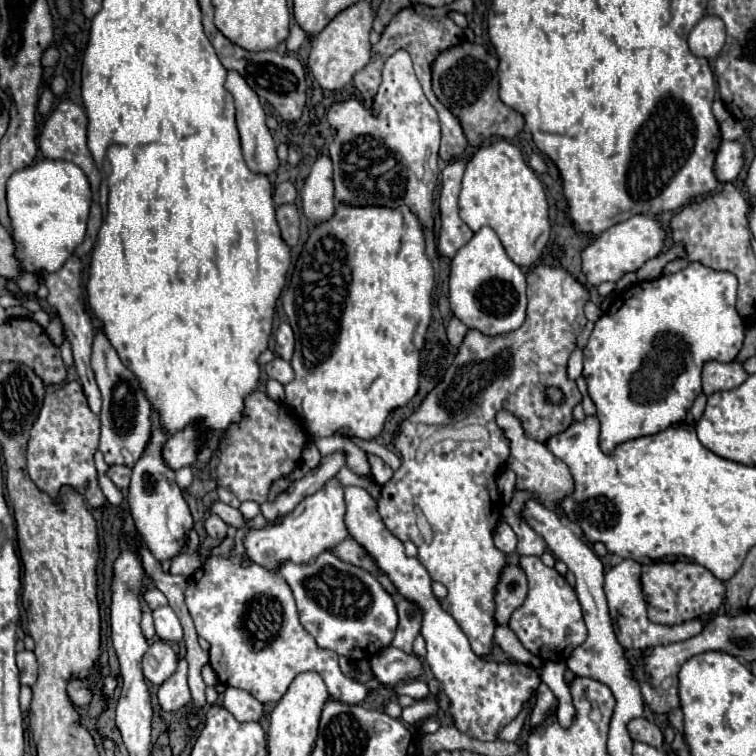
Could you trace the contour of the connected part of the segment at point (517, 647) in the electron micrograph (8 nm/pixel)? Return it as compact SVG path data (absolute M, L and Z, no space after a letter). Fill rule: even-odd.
M499 625L499 627L497 627L497 631L495 631L495 643L497 643L505 653L509 653L515 661L519 661L519 663L533 665L533 667L541 667L541 665L543 665L543 661L541 661L537 655L529 653L529 651L521 645L521 641L517 639L517 635L511 631L509 625Z

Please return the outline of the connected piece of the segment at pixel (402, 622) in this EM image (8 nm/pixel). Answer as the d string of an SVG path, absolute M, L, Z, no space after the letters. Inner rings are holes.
M395 597L395 601L397 601L397 611L399 611L399 627L397 627L397 633L395 633L395 639L391 641L391 645L411 653L413 639L421 631L421 613L415 603L411 603L403 597Z

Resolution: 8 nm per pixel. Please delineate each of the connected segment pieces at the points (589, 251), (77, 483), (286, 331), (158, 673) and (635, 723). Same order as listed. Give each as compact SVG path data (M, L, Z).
M633 215L631 219L609 227L587 245L587 249L581 253L583 273L591 285L599 285L603 281L619 281L625 273L637 271L649 259L655 259L665 247L665 237L667 233L655 217Z
M63 383L61 387L47 391L43 409L33 423L27 447L27 469L35 485L53 497L63 485L71 485L85 495L89 507L101 507L105 497L97 485L97 469L93 463L93 453L97 447L99 417L89 409L81 383Z
M285 321L279 325L277 333L275 333L275 353L283 359L291 359L293 355L293 343L295 343L295 337L293 337L293 329L291 325Z
M157 641L153 643L143 657L143 675L147 681L161 685L165 683L177 669L177 655L169 643Z
M645 717L633 719L629 723L629 733L633 737L633 741L641 741L647 743L659 751L663 751L663 733L655 723L649 723Z

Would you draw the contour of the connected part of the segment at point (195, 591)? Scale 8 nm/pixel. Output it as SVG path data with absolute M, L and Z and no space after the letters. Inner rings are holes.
M241 527L237 531L229 557L215 555L205 559L203 567L189 577L185 591L185 603L195 621L195 629L199 637L211 645L209 665L217 673L219 681L227 687L243 689L267 705L277 703L299 673L315 671L323 677L333 699L349 705L361 703L383 683L375 679L369 683L359 683L345 677L339 669L337 655L315 647L315 639L311 639L311 635L307 635L301 627L287 581L259 565L241 565L245 557L243 539L249 531L249 527Z

